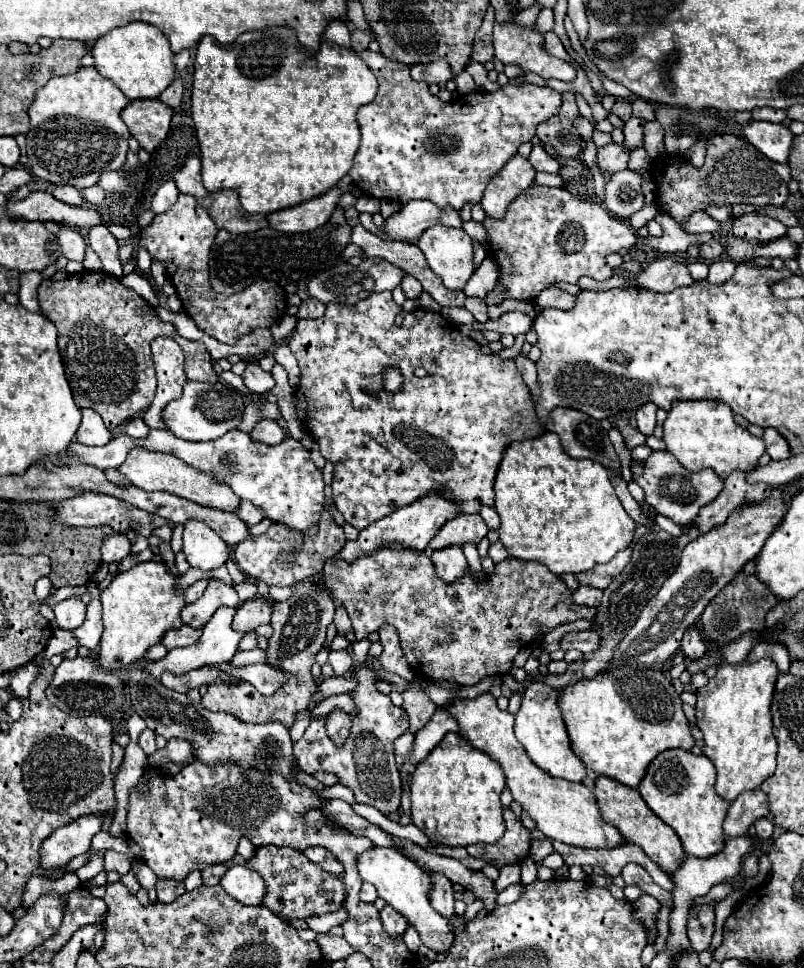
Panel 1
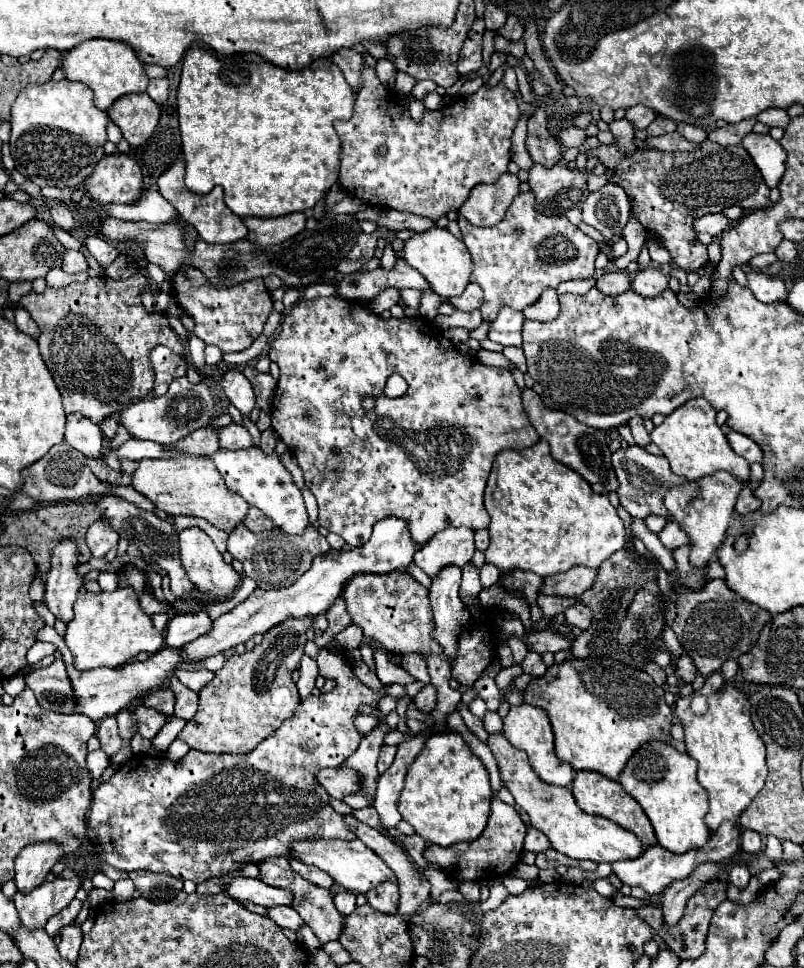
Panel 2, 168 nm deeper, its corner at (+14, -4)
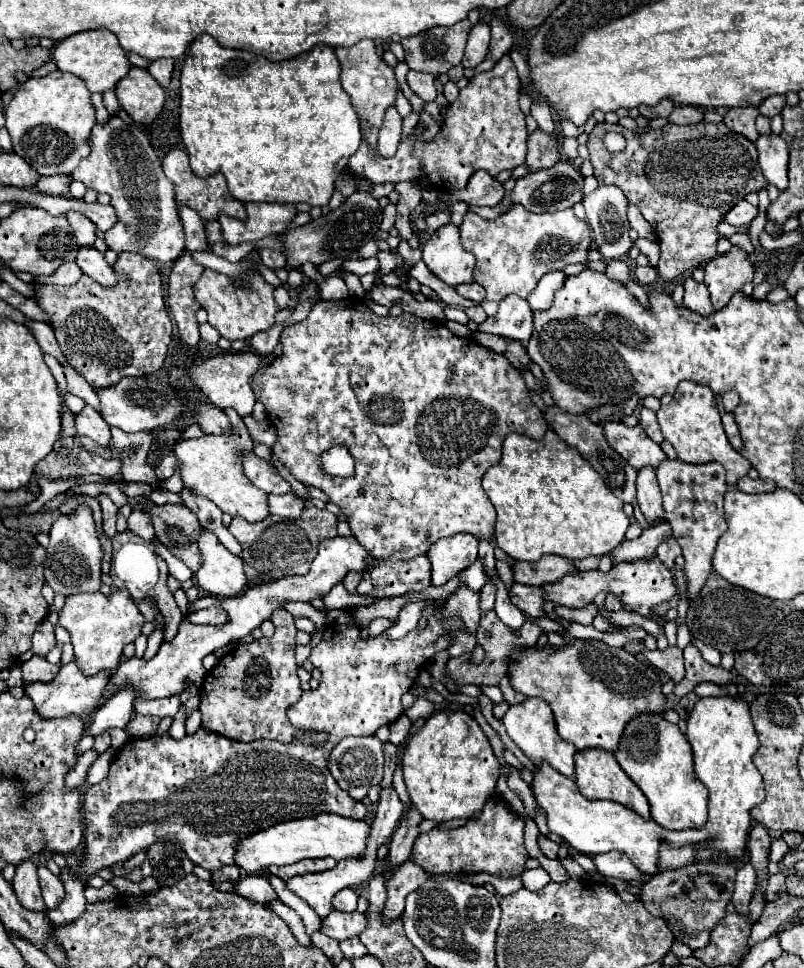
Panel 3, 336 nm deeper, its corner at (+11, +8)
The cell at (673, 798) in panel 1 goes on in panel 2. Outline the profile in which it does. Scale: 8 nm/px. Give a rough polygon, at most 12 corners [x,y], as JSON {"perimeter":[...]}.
{"perimeter":[[663,740],[629,758],[619,782],[657,842],[705,846],[709,810],[697,762]]}

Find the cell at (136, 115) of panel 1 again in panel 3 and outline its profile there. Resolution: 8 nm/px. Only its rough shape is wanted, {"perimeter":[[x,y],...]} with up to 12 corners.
{"perimeter":[[144,68],[116,84],[120,106],[150,124],[164,106],[164,90]]}

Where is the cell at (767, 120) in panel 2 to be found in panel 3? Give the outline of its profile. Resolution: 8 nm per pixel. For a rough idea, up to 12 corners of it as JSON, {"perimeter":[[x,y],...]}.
{"perimeter":[[770,96],[758,106],[762,116],[772,118],[786,106],[784,96]]}

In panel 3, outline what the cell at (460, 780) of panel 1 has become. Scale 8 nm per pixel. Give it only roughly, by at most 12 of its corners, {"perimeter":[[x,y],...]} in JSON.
{"perimeter":[[464,710],[406,742],[404,782],[426,820],[472,818],[500,762]]}

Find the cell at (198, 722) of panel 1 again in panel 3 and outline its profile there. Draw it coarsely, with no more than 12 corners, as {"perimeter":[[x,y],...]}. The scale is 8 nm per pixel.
{"perimeter":[[134,716],[130,738],[154,736],[160,718]]}

